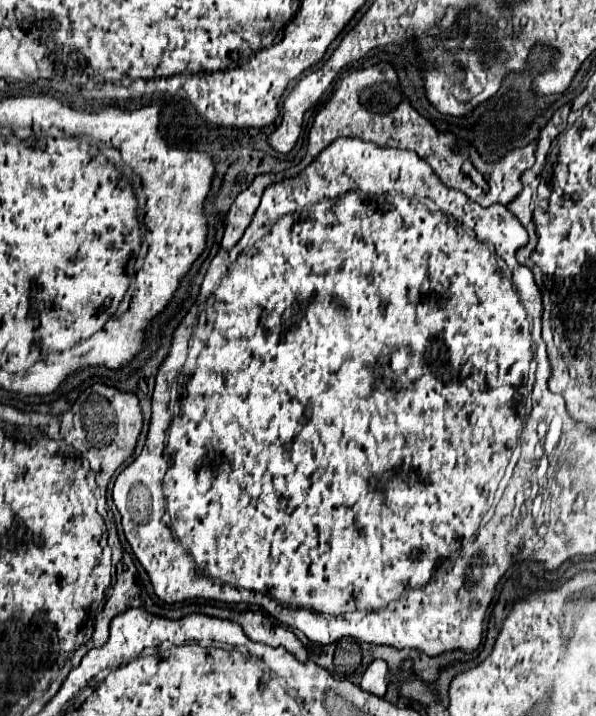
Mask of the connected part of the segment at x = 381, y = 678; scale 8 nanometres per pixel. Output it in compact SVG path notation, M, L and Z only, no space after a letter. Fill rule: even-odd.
M375 659L363 679L361 679L361 687L377 697L383 697L385 691L387 691L387 685L389 685L389 669L387 669L387 663L383 659Z

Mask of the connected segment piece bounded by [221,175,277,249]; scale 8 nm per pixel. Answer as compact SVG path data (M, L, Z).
M257 175L253 179L253 183L249 185L249 189L245 189L243 193L237 195L235 203L231 205L229 209L229 223L227 223L227 229L225 229L225 235L223 235L223 249L231 249L239 239L241 235L245 233L245 229L249 227L257 207L259 207L259 201L261 201L261 195L265 191L267 185L275 183L277 177L275 175Z

